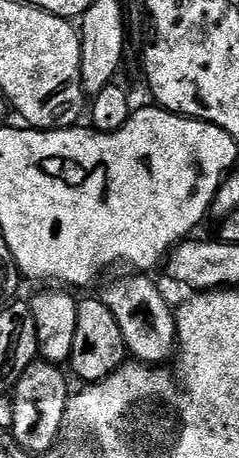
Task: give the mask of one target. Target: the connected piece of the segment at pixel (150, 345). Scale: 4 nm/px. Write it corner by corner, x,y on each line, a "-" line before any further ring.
128,275
121,281
116,281
102,294
106,307
118,319
118,327
122,327
124,347
132,353
137,362
153,367
163,366
164,361
171,362
178,349
176,339
176,314
173,306
168,306
166,298
160,294
160,289
151,281
148,275

